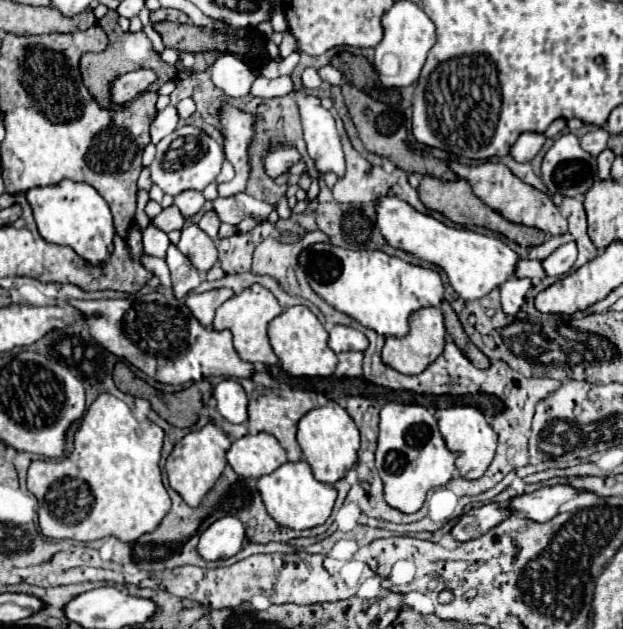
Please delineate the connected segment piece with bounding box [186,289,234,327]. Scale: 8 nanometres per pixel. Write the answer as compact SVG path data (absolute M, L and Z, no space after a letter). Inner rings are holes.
M212 289L212 291L206 291L206 293L190 293L186 297L186 305L188 309L192 311L192 315L206 327L212 327L212 321L214 321L214 311L234 295L232 289Z

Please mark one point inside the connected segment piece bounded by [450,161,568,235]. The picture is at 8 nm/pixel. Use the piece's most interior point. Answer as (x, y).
(494, 183)

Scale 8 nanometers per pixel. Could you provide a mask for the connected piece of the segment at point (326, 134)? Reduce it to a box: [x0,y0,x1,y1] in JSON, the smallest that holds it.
[296,93,344,179]

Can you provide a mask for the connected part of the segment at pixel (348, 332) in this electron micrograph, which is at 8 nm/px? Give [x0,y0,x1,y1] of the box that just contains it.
[328,325,368,353]

